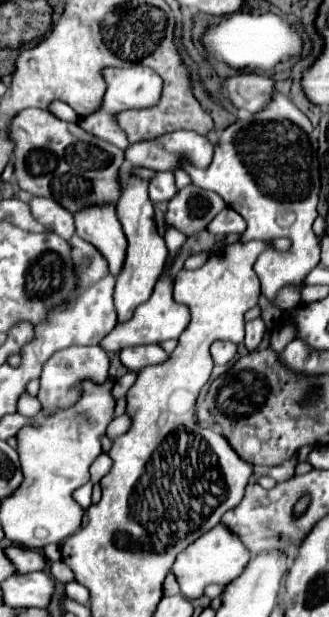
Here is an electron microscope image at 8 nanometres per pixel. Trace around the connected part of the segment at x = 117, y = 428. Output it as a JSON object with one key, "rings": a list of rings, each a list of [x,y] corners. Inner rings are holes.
{"rings":[[[126,413],[120,415],[120,417],[116,417],[114,423],[108,427],[108,437],[110,437],[110,439],[120,437],[122,433],[126,433],[126,431],[130,429],[130,425],[132,425],[132,419],[130,419]]]}

